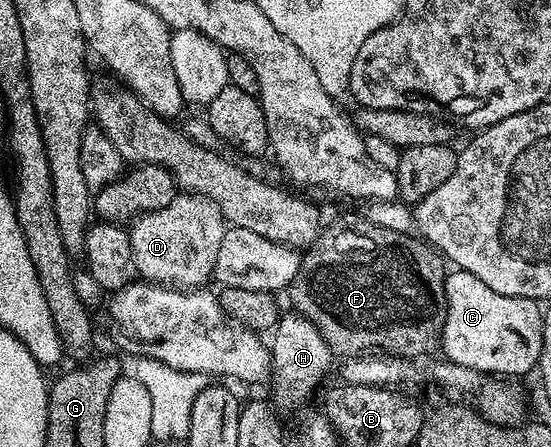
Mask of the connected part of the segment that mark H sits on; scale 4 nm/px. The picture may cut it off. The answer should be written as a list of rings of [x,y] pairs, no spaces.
[[[295,311],[278,320],[271,336],[271,381],[274,381],[271,401],[278,410],[293,409],[303,404],[312,395],[313,388],[328,375],[335,355],[331,347],[327,347],[327,339],[319,335],[315,323]]]

